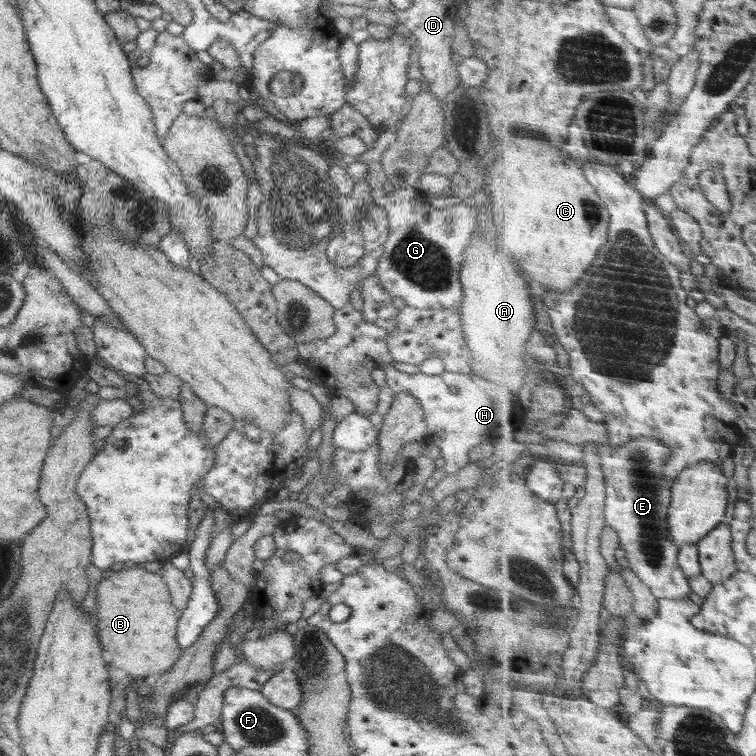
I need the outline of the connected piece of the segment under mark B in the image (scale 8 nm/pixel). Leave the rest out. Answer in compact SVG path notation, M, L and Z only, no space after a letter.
M124 565L118 570L112 570L112 574L96 586L96 596L98 602L95 602L97 607L94 613L97 636L109 665L122 669L130 678L142 676L152 680L160 673L168 672L182 656L183 650L176 642L181 611L172 604L169 588L160 575L144 569L141 565Z

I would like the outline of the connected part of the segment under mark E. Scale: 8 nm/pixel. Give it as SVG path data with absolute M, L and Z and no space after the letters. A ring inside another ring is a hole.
M642 436L640 440L634 440L620 448L604 445L600 449L607 478L608 496L605 510L607 524L608 527L618 532L621 546L626 549L633 570L659 599L680 600L692 597L694 592L691 580L680 562L681 548L678 543L675 543L668 521L673 501L673 486L667 479L665 468L668 458L671 458L673 454L672 450L660 440L656 440L654 436Z

